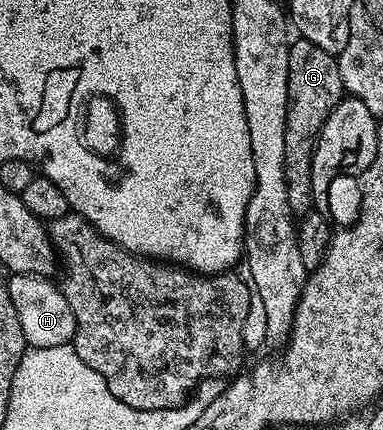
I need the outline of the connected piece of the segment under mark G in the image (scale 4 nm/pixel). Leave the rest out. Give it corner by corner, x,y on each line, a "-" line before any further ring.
297,37
289,45
290,76
288,77
288,107
286,108
286,196
293,215
303,216
313,209
312,204
312,153
316,137
320,135
326,116
334,109
346,91
340,75
337,55
310,44
310,40

